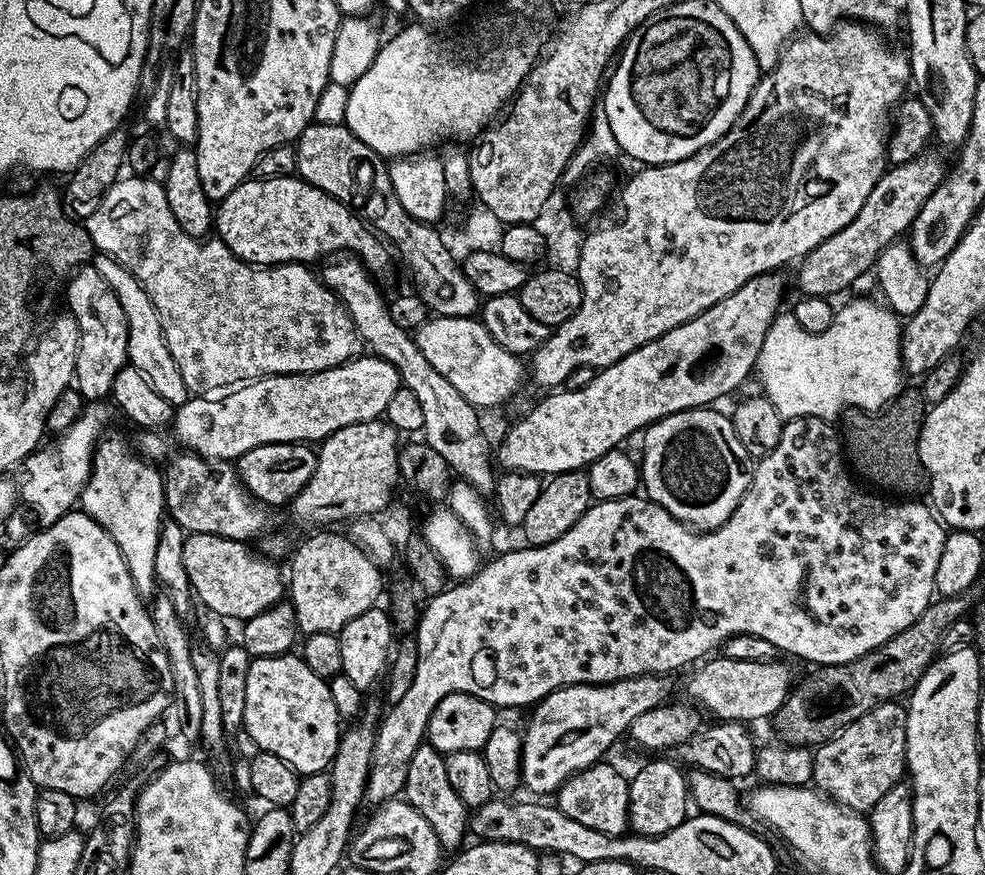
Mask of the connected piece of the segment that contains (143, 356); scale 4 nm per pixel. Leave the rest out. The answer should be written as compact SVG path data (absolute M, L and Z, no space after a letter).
M93 255L90 264L91 267L98 270L98 274L102 274L102 279L110 285L110 290L114 290L114 295L117 296L118 303L122 305L122 310L126 314L128 364L137 368L142 374L142 378L146 378L146 382L150 382L150 386L154 386L154 391L161 398L166 398L168 404L173 406L185 404L190 398L188 387L186 382L182 382L182 373L178 371L178 362L174 362L174 358L170 358L170 350L166 346L166 338L162 334L162 322L158 318L158 310L154 310L154 302L150 302L150 294L146 294L142 282L138 282L138 278L134 278L134 274L130 274L130 270L126 270L124 266L109 256Z

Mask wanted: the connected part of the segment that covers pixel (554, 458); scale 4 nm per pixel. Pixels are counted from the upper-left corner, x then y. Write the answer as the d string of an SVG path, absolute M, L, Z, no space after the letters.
M783 271L763 272L760 276L750 278L750 282L746 282L742 286L738 286L738 290L734 290L734 294L730 294L726 298L722 298L714 306L710 306L702 314L698 314L692 320L687 320L684 324L680 324L674 330L670 330L666 334L662 334L658 338L654 338L650 342L646 342L638 350L634 350L630 354L626 354L626 358L622 358L618 362L614 362L609 368L601 368L597 371L596 377L586 386L581 388L568 388L567 390L556 390L545 400L540 400L508 433L504 436L504 441L500 444L500 452L498 448L498 464L501 469L510 472L534 472L541 477L549 478L558 475L560 472L574 471L576 469L587 469L588 465L592 464L598 458L602 458L602 454L619 449L620 444L627 436L632 436L639 433L641 430L653 424L655 420L666 418L675 412L681 412L687 408L707 408L715 405L715 400L720 400L723 396L731 394L735 388L740 388L744 384L744 379L748 375L753 375L756 359L762 350L762 342L766 342L766 334L770 330L770 326L776 321L778 313L781 311L780 299L784 296L784 275Z

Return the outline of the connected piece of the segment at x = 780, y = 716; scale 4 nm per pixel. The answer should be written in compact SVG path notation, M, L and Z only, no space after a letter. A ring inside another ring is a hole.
M967 595L933 599L926 610L922 610L922 614L918 614L918 618L906 626L906 630L873 652L862 654L858 659L845 664L817 667L813 676L806 677L801 684L799 681L793 687L786 702L782 702L775 716L771 717L770 724L776 727L776 732L780 735L777 737L785 744L815 749L879 704L895 701L900 695L903 697L911 693L922 674L937 659L946 630L950 630L952 623L969 611L968 599Z

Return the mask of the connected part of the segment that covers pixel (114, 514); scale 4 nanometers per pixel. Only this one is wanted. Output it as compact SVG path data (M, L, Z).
M105 435L101 439L92 456L92 472L80 492L78 504L114 538L136 583L136 591L148 598L153 595L152 587L155 589L158 584L154 574L154 550L158 550L160 526L166 516L164 477L155 463L142 458L133 445L132 448L120 436Z

